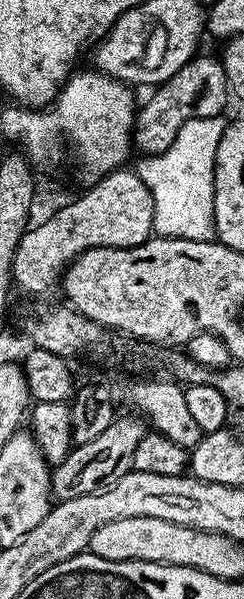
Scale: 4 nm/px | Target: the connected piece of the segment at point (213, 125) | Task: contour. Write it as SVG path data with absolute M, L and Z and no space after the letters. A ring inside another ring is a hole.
M195 117L177 130L175 140L166 151L142 157L142 162L136 164L136 174L154 197L153 229L160 237L214 241L213 169L224 131L221 118Z

